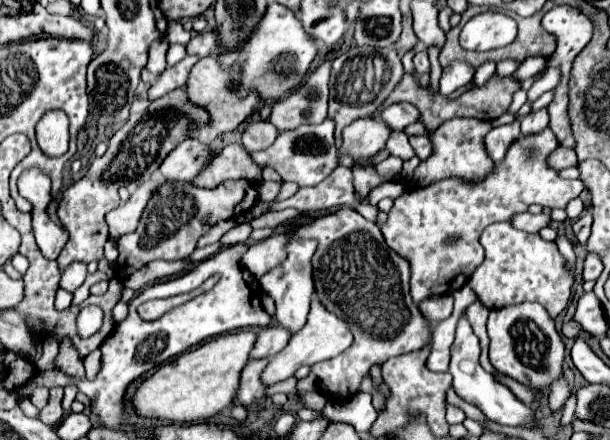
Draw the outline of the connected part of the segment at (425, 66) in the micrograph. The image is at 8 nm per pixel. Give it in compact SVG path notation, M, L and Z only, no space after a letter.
M420 49L420 51L414 55L414 65L416 65L416 73L418 73L418 75L430 71L430 61L428 61L428 51L426 51L426 49Z

